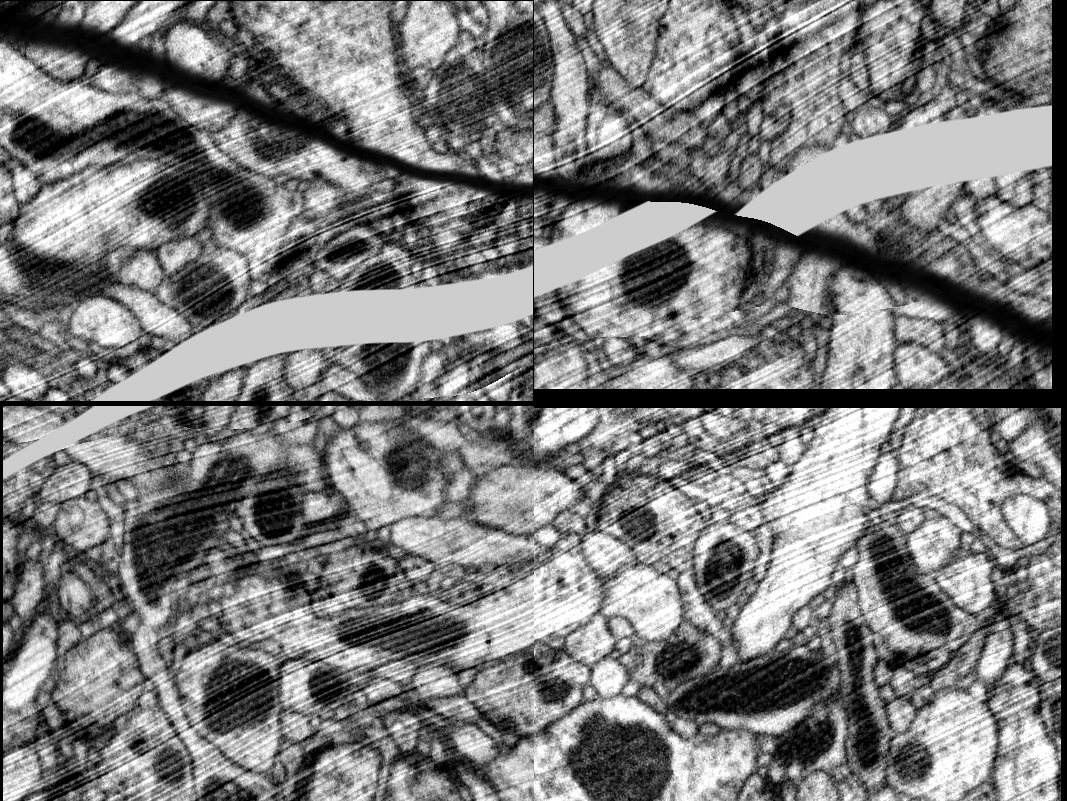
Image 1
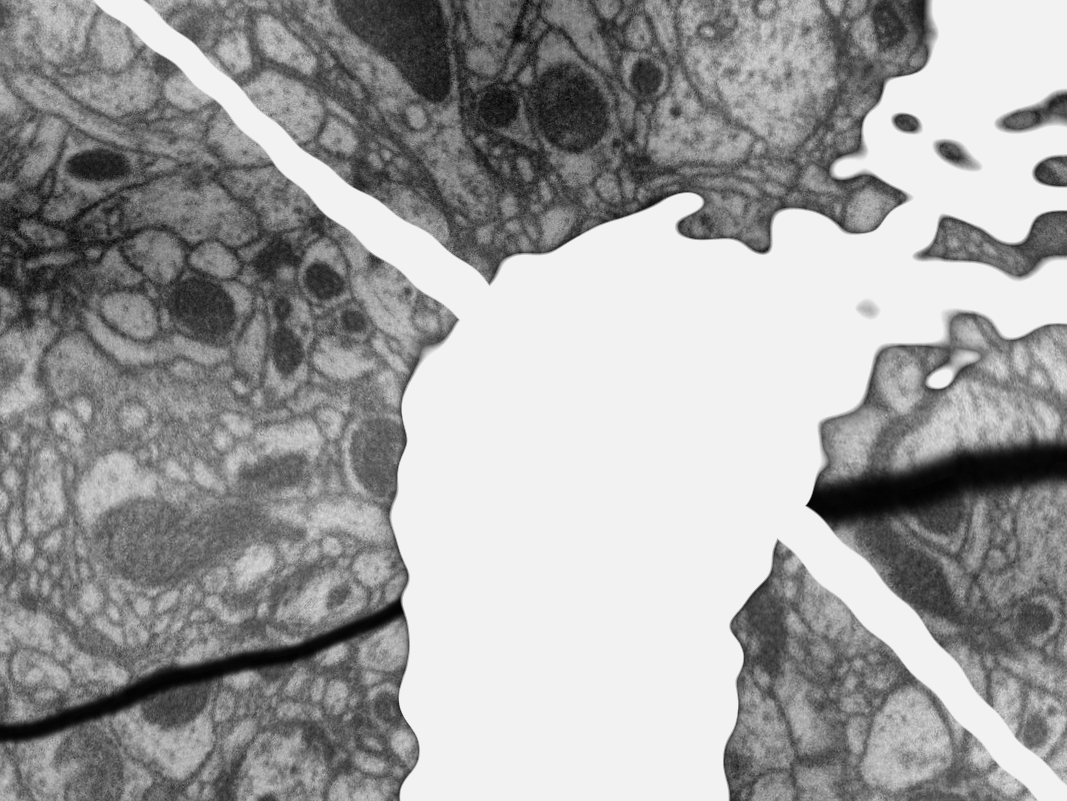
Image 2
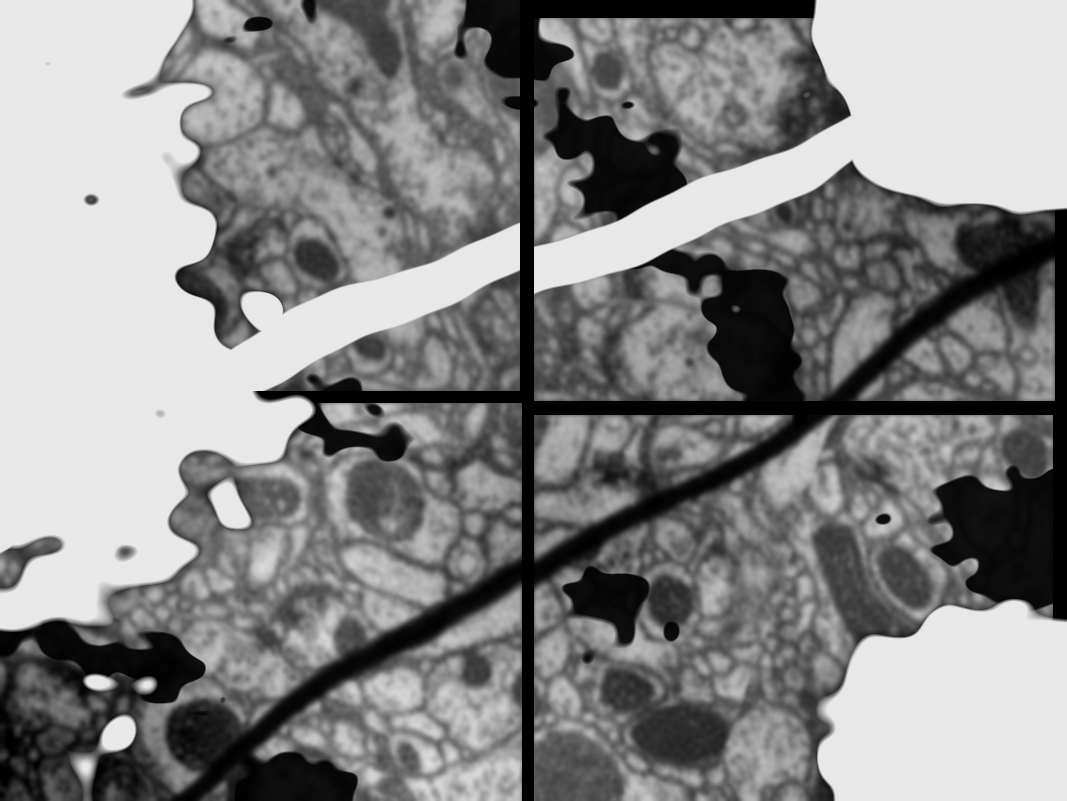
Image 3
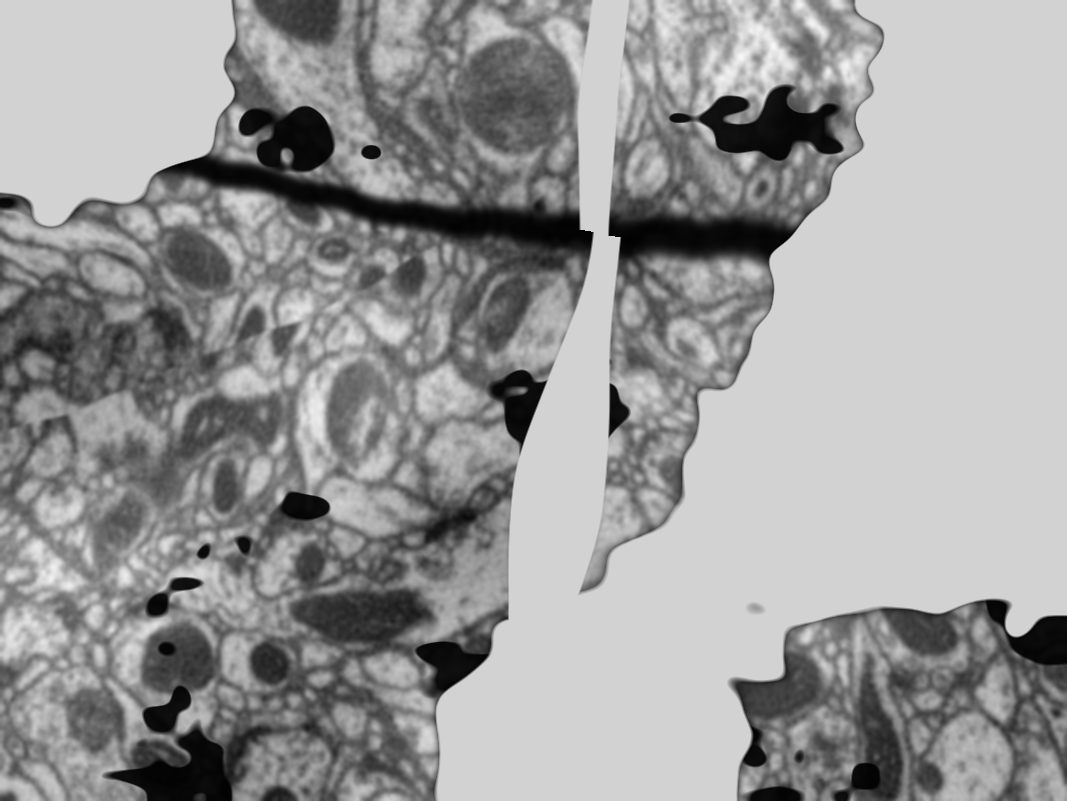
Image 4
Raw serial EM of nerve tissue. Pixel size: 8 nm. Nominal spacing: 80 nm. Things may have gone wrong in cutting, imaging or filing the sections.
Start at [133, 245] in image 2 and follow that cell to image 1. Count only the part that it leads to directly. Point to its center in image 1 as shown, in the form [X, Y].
[143, 270]

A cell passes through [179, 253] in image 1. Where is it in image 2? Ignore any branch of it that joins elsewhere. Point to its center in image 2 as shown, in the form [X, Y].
[212, 259]

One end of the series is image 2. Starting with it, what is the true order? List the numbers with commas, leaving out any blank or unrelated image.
2, 3, 4, 1

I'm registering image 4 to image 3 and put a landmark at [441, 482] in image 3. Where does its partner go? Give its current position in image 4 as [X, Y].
[413, 384]

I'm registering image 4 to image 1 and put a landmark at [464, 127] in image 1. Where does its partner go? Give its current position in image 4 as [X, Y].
[437, 153]

